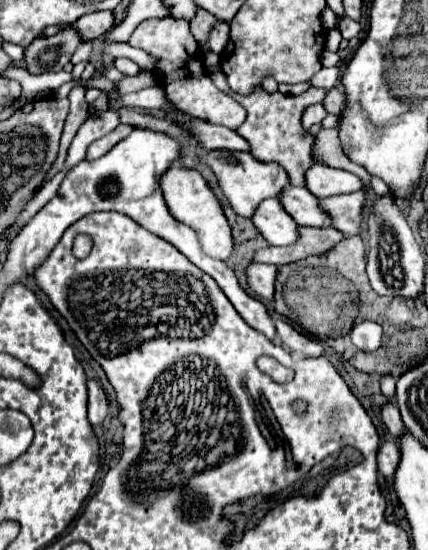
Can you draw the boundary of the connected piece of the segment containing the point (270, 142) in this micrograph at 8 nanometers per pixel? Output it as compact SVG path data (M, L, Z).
M212 66L208 72L212 74L210 77L221 92L229 94L233 100L237 100L247 110L247 120L237 128L237 132L249 142L251 154L261 162L277 162L277 164L285 166L293 186L305 186L305 172L315 164L315 158L313 158L315 136L307 134L307 130L301 124L301 116L307 106L323 102L329 90L327 88L309 88L301 96L283 96L279 92L267 94L263 88L257 88L253 94L241 96L241 94L231 92L227 78L220 66Z

